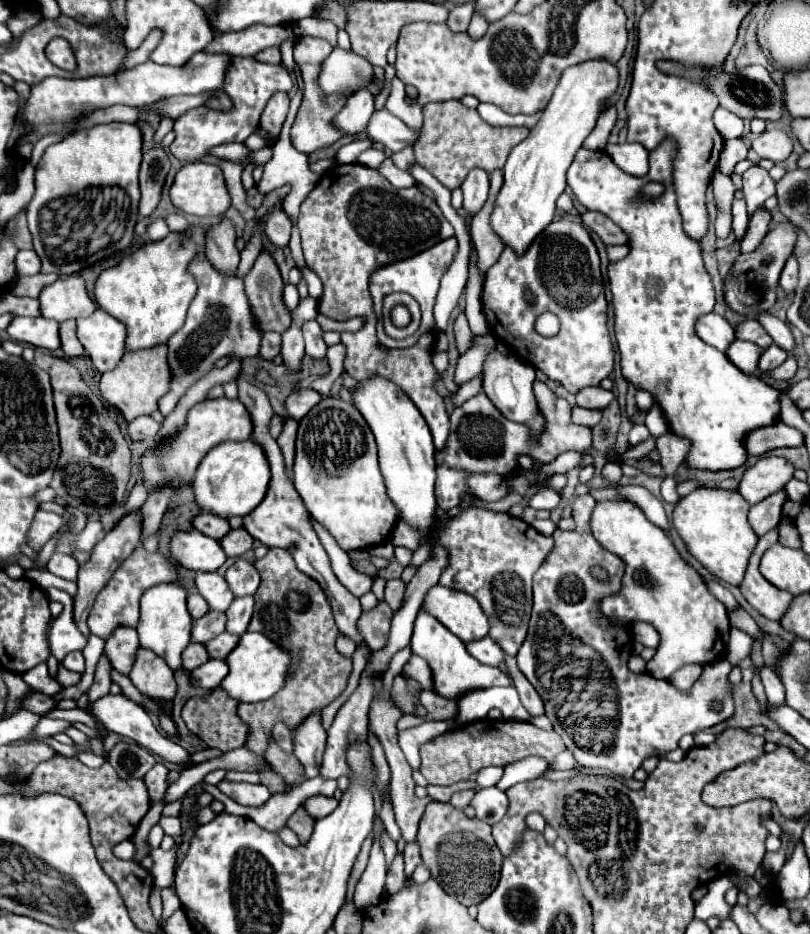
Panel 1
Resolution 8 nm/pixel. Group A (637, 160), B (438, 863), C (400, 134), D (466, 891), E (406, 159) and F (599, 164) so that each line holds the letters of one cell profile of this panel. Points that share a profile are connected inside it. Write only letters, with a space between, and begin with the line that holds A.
A
B D
C
E
F

